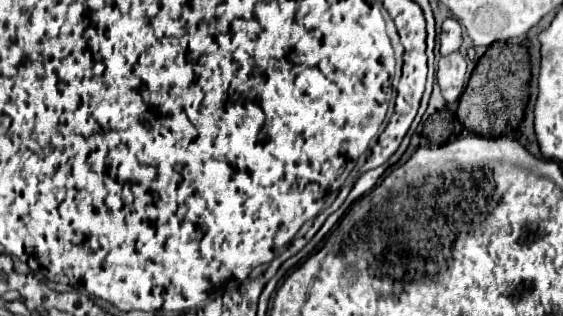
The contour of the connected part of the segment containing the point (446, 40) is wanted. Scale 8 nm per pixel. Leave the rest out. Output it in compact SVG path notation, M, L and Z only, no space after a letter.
M446 19L440 33L440 53L448 55L458 51L462 45L462 27L456 19Z

